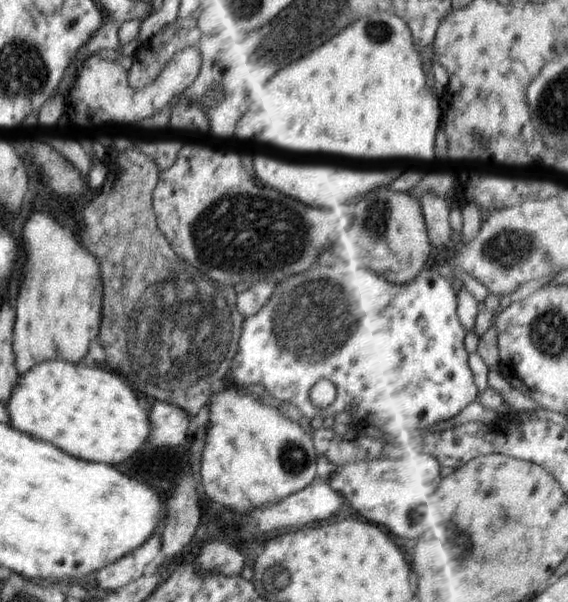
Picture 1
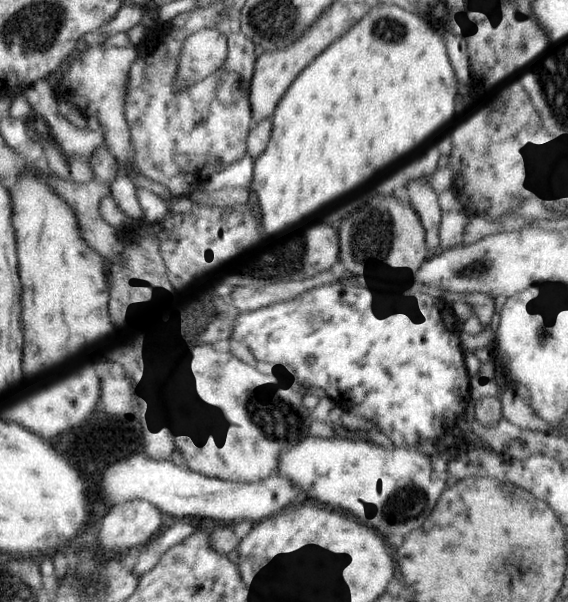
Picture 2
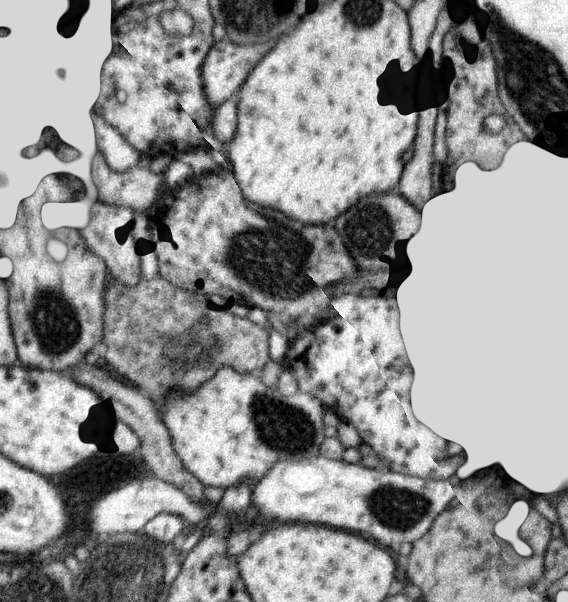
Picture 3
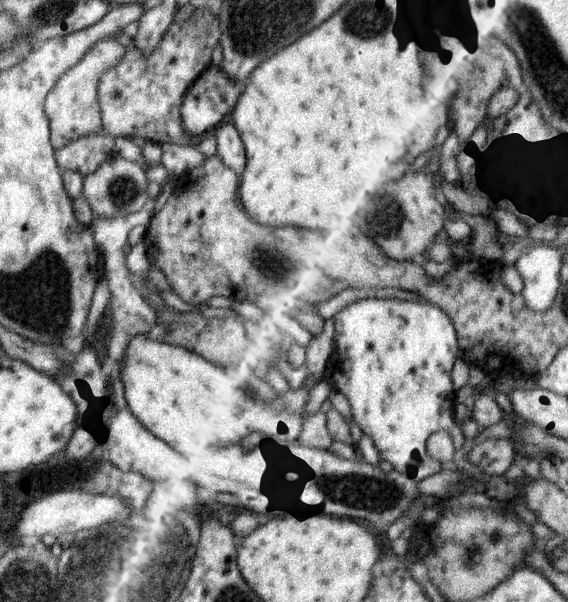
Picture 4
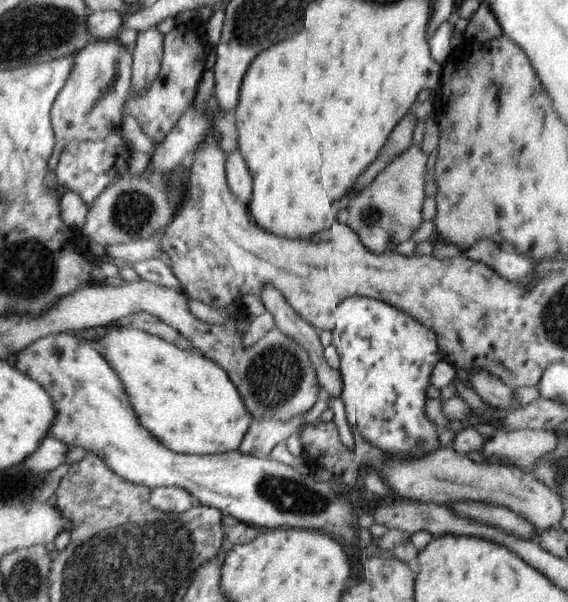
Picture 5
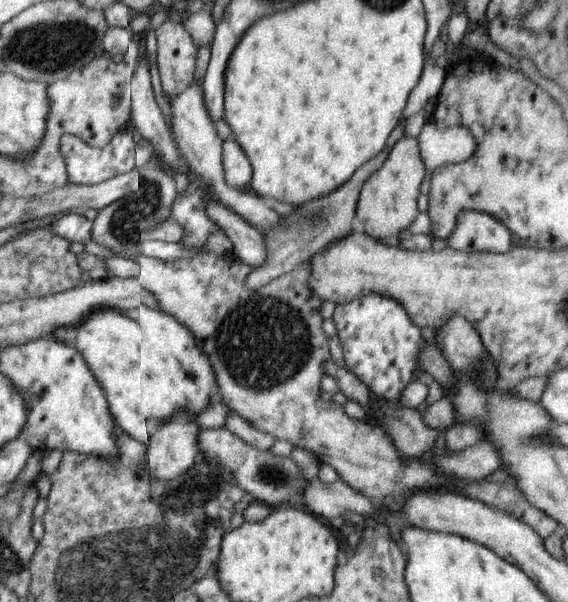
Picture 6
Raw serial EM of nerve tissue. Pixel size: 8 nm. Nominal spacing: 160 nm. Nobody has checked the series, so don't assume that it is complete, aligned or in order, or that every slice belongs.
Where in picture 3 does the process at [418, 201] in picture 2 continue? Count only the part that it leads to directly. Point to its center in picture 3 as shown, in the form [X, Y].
[417, 184]

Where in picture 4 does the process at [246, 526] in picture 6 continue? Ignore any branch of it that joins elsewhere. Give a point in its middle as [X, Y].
[303, 562]

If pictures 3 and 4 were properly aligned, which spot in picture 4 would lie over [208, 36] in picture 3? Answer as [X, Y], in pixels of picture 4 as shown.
[216, 48]

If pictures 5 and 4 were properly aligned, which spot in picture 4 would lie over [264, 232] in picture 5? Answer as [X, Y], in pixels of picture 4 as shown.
[258, 220]

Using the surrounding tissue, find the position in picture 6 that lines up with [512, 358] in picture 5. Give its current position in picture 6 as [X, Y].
[515, 349]

